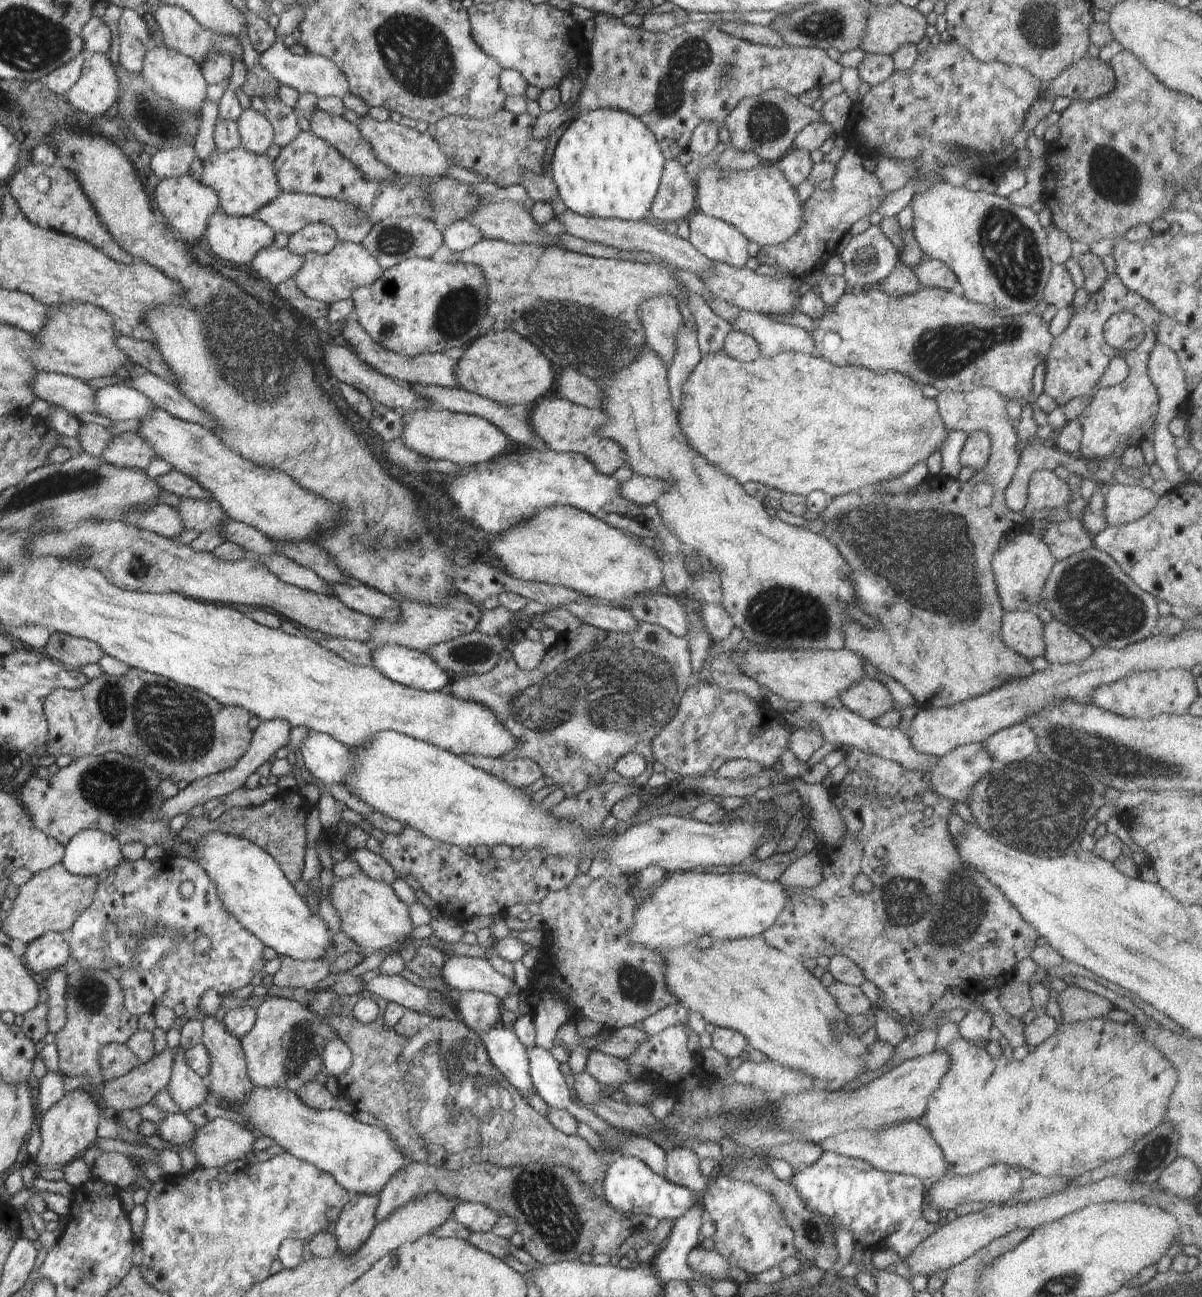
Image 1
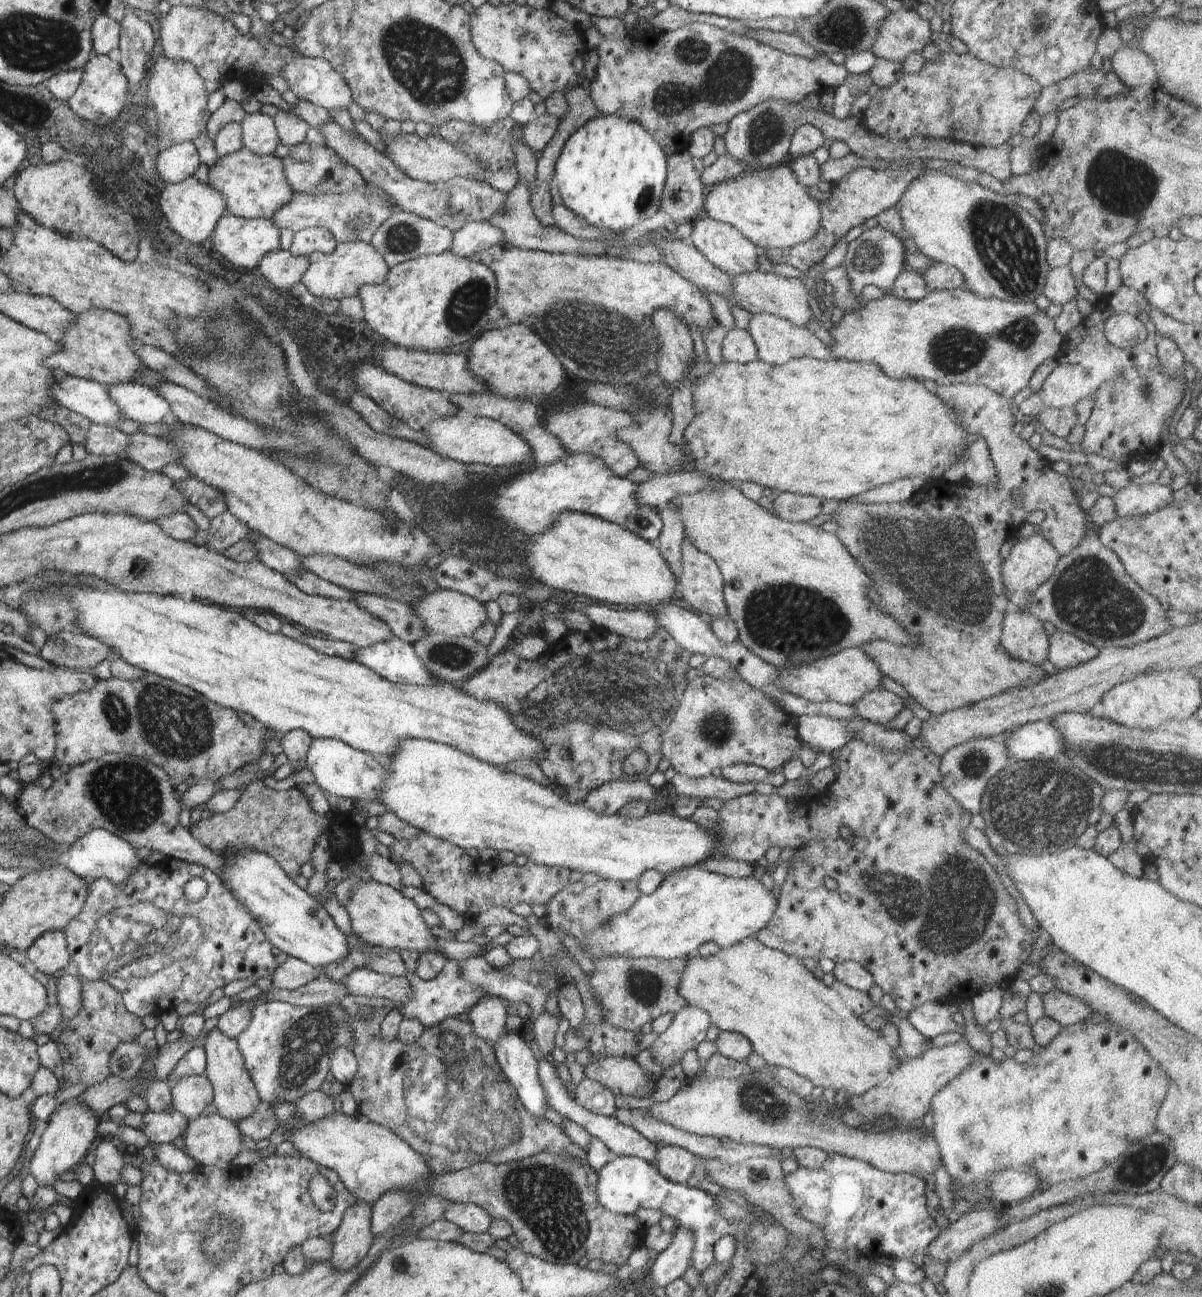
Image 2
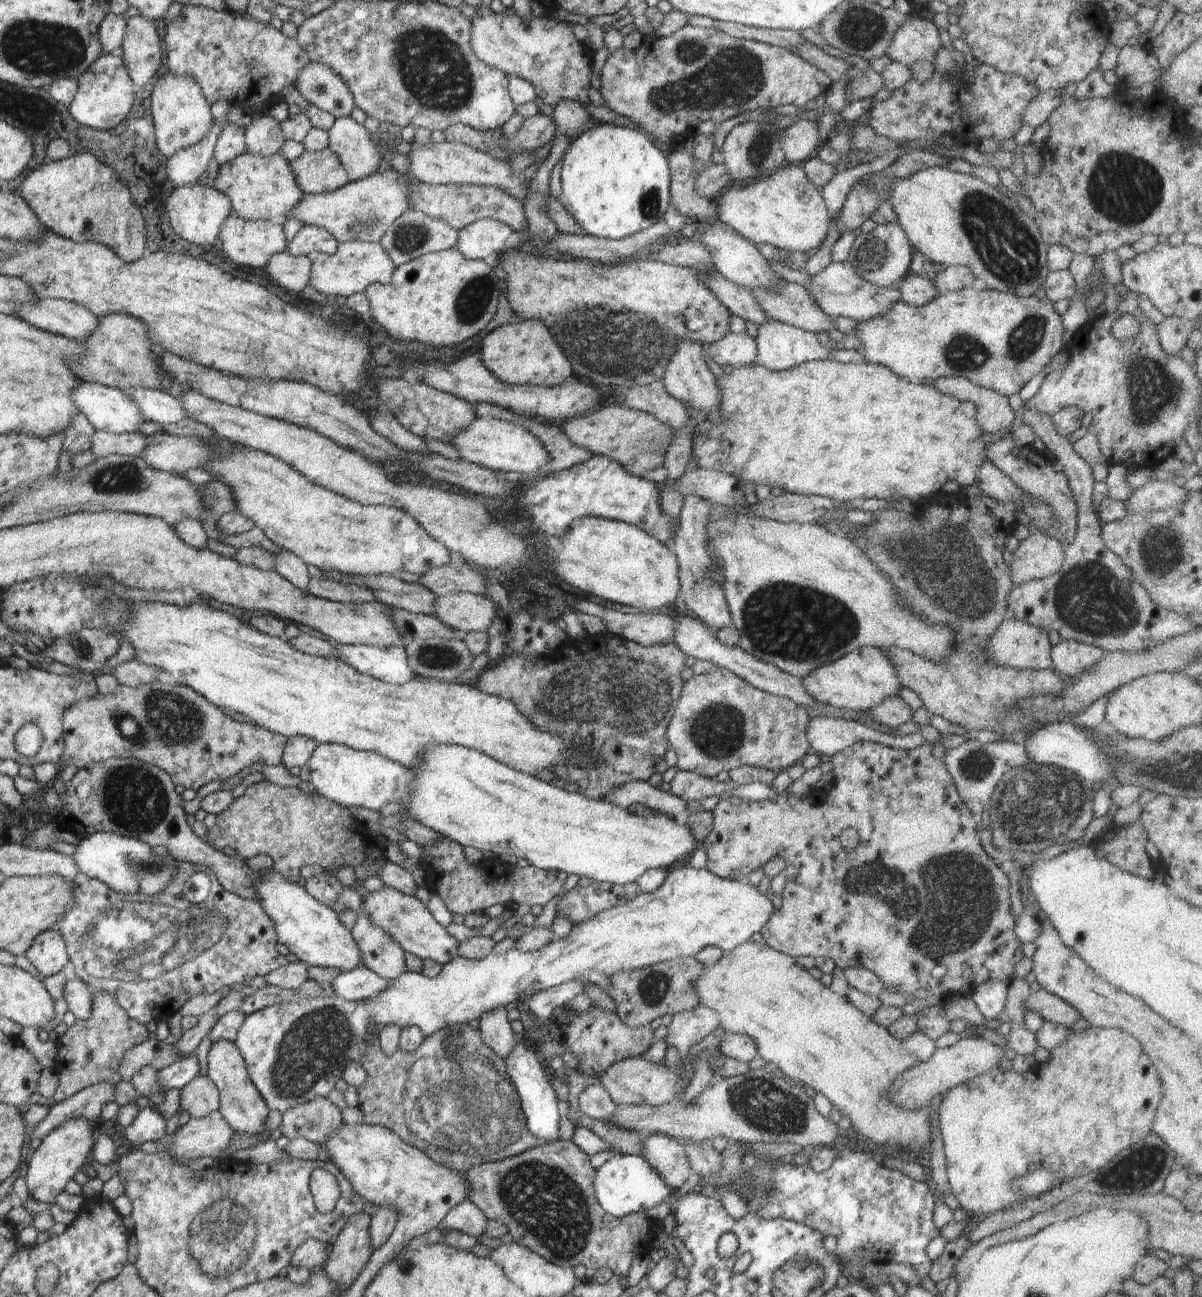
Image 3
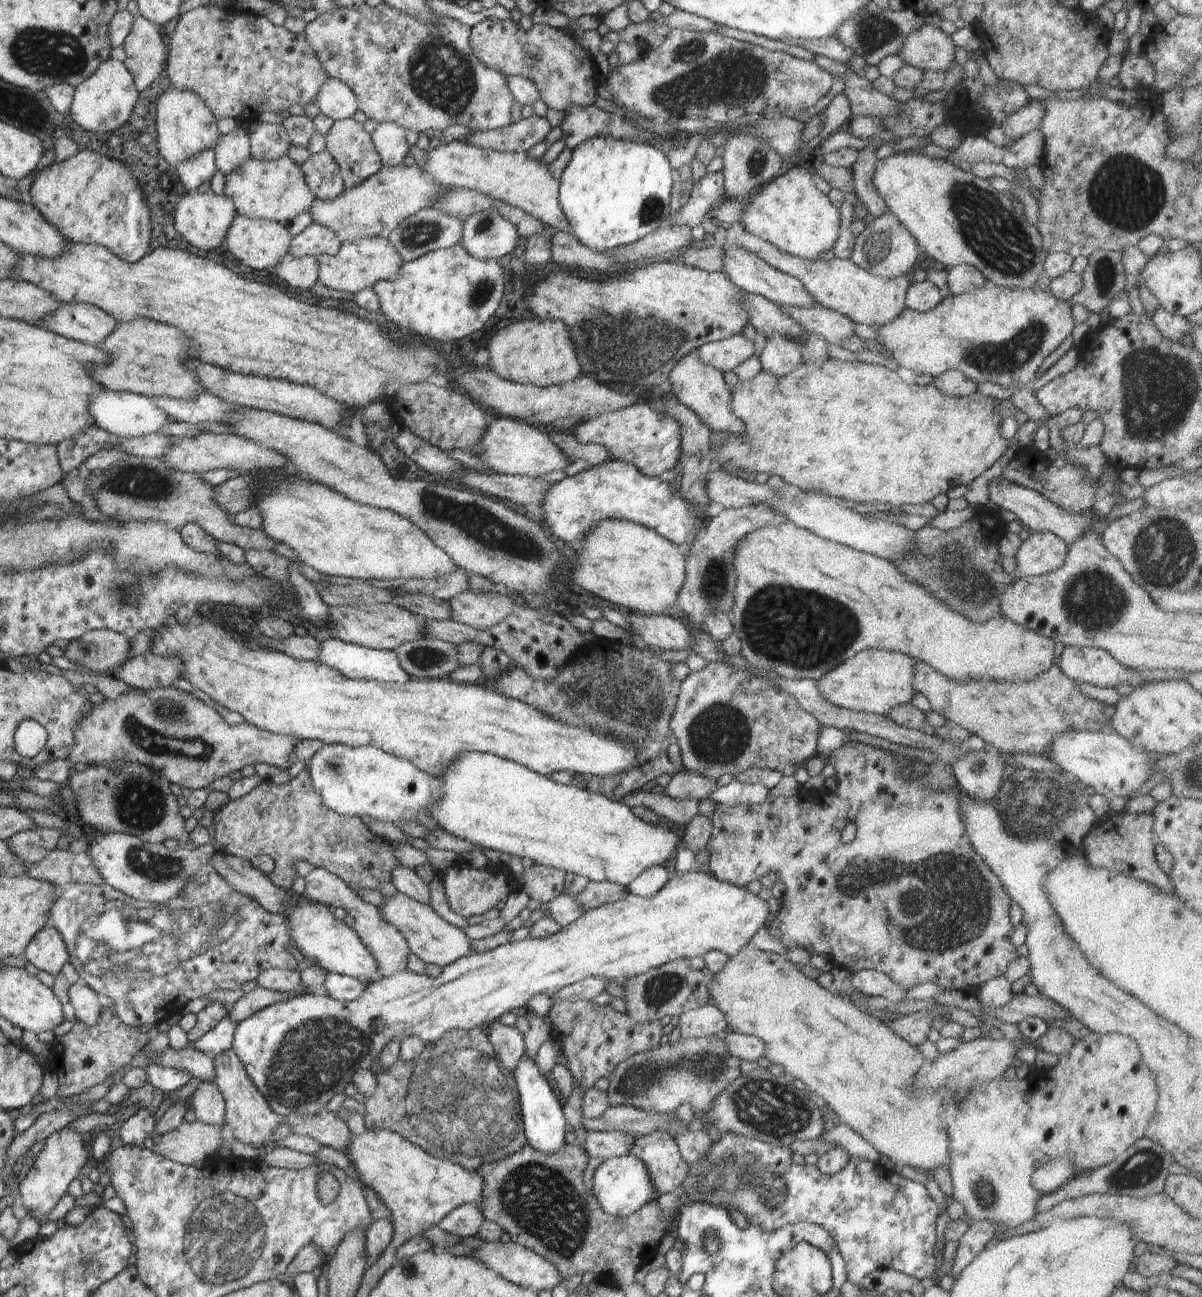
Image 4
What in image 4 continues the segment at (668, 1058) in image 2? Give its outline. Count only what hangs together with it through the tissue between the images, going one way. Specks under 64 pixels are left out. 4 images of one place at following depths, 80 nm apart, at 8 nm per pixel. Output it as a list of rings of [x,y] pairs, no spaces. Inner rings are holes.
[[[708,1004],[685,1012],[679,1016],[676,1026],[681,1038],[695,1039],[718,1034],[727,1028],[724,1013]]]

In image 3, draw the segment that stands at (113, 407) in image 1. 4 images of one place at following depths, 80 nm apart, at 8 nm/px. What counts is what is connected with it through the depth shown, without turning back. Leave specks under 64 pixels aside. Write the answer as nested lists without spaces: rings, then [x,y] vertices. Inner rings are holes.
[[[128,387],[122,392],[133,399],[145,422],[155,422],[160,425],[174,424],[178,420],[189,418],[182,408],[180,398],[166,391]]]

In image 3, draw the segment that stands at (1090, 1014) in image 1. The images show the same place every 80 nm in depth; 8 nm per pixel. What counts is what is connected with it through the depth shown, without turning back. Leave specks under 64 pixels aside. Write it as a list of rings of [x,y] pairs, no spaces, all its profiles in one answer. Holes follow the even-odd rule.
[[[1046,989],[1031,991],[1025,1004],[1025,1012],[1034,1012],[1044,1021],[1070,1028],[1080,1020],[1081,1012],[1062,997]]]

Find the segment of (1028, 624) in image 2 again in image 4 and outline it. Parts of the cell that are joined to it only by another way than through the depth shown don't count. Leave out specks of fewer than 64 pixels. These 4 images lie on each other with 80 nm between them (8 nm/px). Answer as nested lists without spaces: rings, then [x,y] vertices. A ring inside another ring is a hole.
[[[786,521],[779,525],[770,525],[757,528],[749,532],[736,543],[733,548],[734,568],[736,582],[734,587],[733,605],[729,612],[729,619],[732,626],[735,626],[735,635],[741,642],[741,655],[751,664],[751,667],[759,669],[772,669],[780,676],[789,679],[810,679],[817,681],[821,679],[829,670],[839,667],[847,660],[853,659],[858,652],[868,648],[884,648],[890,652],[902,652],[906,656],[918,658],[926,664],[930,664],[934,670],[941,672],[949,679],[957,681],[978,680],[980,678],[994,678],[993,681],[1002,683],[1013,683],[1014,681],[1031,681],[1037,679],[1043,672],[1046,672],[1054,663],[1055,642],[1051,638],[1034,632],[1033,630],[1016,624],[1006,617],[996,617],[984,623],[974,623],[960,613],[948,610],[942,602],[936,602],[934,596],[928,596],[922,588],[910,584],[894,563],[878,558],[877,556],[859,551],[858,549],[843,545],[842,543],[825,539],[802,527],[797,527],[793,522]]]

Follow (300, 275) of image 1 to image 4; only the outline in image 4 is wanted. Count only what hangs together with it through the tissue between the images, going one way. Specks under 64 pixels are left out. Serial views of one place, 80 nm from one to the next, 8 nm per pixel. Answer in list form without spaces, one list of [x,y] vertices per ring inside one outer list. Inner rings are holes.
[[[382,237],[344,241],[336,256],[316,255],[315,259],[318,261],[318,283],[326,288],[353,295],[368,286],[374,286],[378,281],[395,281],[400,267],[404,264],[397,249],[387,238]]]

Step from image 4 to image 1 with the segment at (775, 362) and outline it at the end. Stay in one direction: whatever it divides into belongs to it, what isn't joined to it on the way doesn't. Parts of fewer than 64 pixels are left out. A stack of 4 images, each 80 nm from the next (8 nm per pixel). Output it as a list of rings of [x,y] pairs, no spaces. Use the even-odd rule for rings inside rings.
[[[740,310],[731,329],[744,332],[758,342],[762,356],[774,358],[784,352],[814,355],[812,334],[798,326],[771,319],[768,314]]]

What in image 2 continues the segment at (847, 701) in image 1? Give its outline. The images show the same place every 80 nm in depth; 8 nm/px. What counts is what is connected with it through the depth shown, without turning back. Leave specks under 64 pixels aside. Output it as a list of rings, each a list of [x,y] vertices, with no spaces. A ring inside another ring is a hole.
[[[885,688],[868,692],[854,704],[854,710],[858,716],[877,725],[886,725],[892,718],[896,718],[902,710],[906,709],[899,696],[889,692]]]

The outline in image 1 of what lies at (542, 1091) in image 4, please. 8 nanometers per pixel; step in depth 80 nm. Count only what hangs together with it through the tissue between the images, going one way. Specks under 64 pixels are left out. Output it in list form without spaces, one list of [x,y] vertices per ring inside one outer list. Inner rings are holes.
[[[500,1024],[496,1028],[490,1028],[488,1034],[482,1032],[479,1038],[486,1048],[490,1062],[520,1092],[520,1096],[528,1100],[534,1091],[534,1084],[530,1077],[530,1060],[524,1044],[511,1028]]]

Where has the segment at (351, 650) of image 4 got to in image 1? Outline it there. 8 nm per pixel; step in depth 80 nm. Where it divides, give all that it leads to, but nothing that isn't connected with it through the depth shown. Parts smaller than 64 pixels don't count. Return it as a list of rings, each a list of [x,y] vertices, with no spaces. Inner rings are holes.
[[[380,644],[372,651],[372,667],[386,678],[403,686],[437,692],[447,689],[448,674],[430,656],[398,644]]]

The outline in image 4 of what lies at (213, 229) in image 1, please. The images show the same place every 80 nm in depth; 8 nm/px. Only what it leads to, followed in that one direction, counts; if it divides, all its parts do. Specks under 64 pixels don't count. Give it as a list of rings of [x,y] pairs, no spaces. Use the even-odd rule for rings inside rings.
[[[237,215],[225,234],[222,250],[230,254],[252,270],[266,270],[272,268],[289,252],[292,236],[287,231],[287,224],[277,223],[266,219],[251,219],[247,216]]]

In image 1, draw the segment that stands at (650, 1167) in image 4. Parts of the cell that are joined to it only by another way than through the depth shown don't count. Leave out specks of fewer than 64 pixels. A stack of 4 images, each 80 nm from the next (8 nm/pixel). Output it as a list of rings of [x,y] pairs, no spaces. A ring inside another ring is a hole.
[[[674,1147],[665,1152],[666,1179],[673,1184],[702,1194],[708,1190],[709,1178],[699,1169],[699,1158],[684,1147]]]

